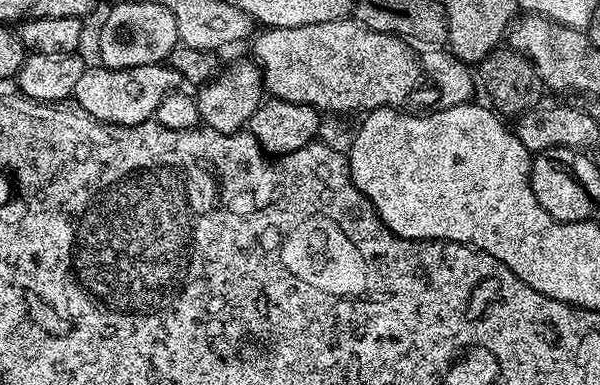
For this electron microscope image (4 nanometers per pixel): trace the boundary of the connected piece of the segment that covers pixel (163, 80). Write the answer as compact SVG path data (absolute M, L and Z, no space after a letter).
M166 63L142 65L134 68L114 70L101 65L87 66L75 86L75 104L90 113L100 123L136 127L149 122L161 104L163 97L183 86L177 70Z

